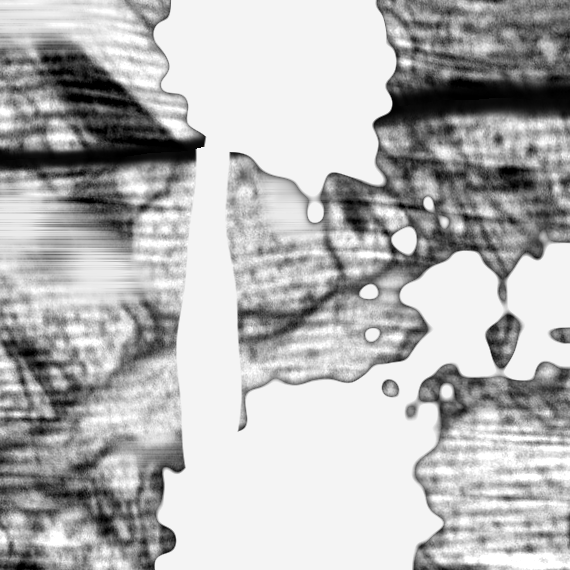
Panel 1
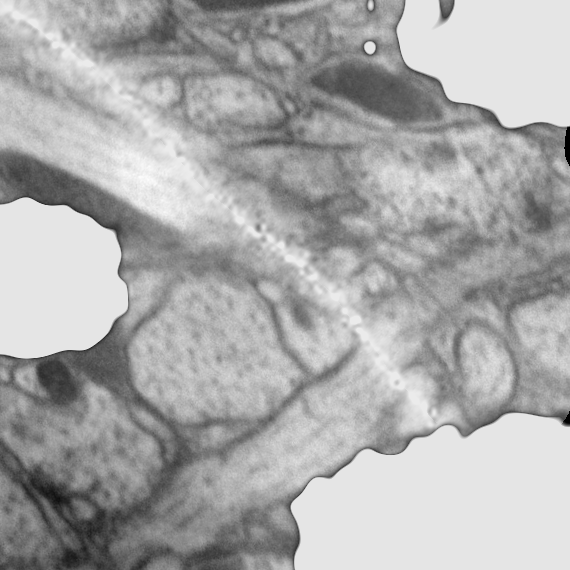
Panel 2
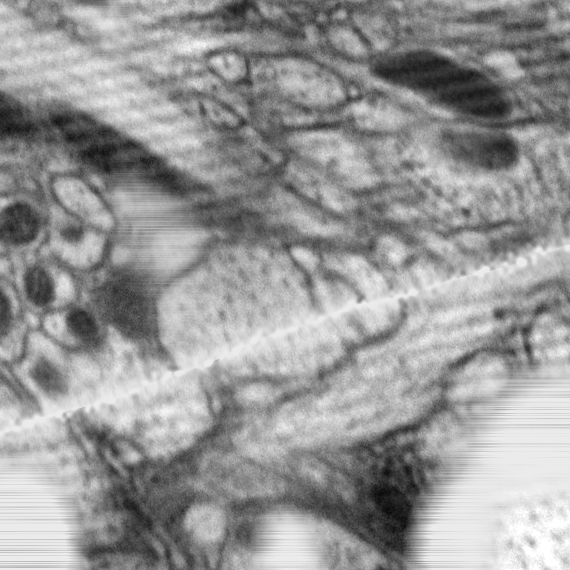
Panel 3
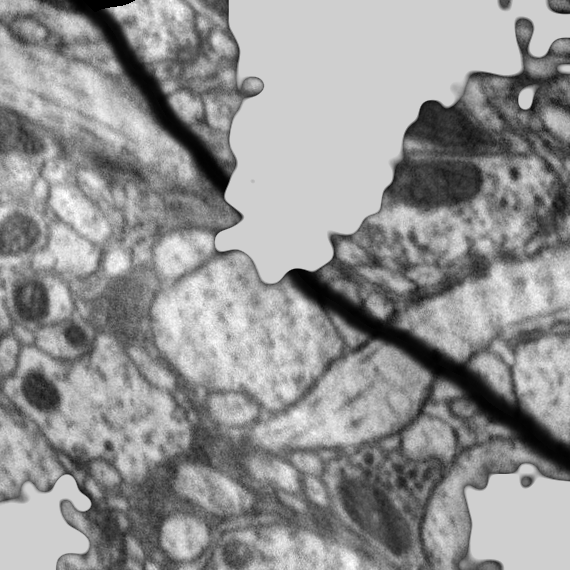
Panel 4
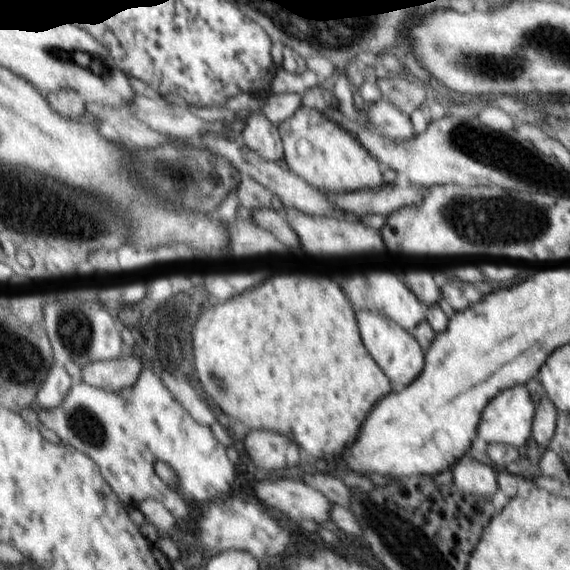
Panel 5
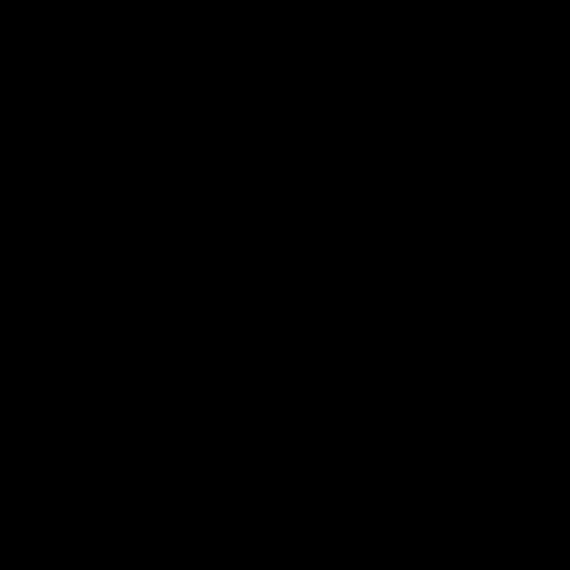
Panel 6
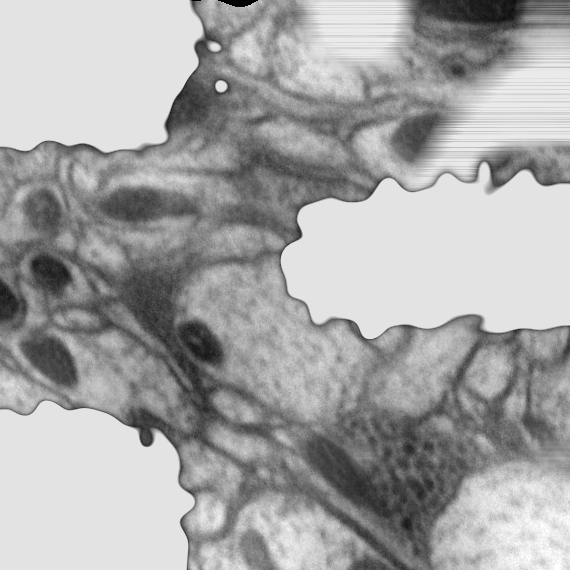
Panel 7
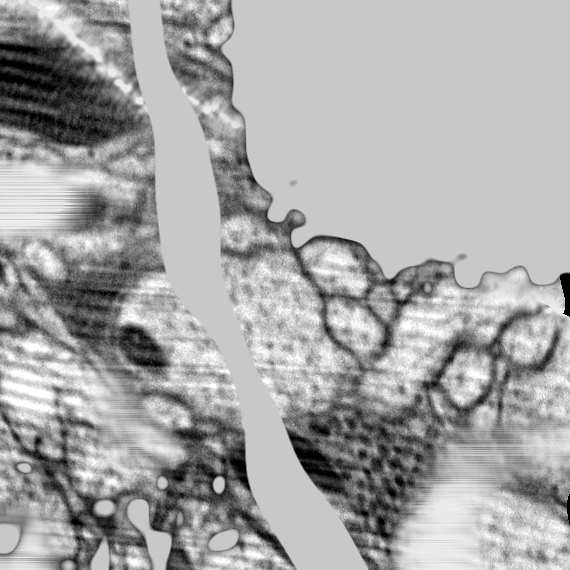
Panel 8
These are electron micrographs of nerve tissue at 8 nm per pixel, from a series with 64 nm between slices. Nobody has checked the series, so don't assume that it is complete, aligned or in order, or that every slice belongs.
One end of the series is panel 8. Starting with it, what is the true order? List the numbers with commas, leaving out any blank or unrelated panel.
8, 7, 5, 4, 3, 2, 1

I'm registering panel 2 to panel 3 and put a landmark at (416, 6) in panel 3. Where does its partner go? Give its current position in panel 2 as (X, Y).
(347, 16)

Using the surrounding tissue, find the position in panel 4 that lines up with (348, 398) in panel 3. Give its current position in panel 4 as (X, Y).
(323, 407)

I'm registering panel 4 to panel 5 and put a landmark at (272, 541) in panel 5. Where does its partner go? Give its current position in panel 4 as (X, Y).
(227, 501)

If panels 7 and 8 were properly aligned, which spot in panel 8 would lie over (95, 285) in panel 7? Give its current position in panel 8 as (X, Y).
(27, 286)

